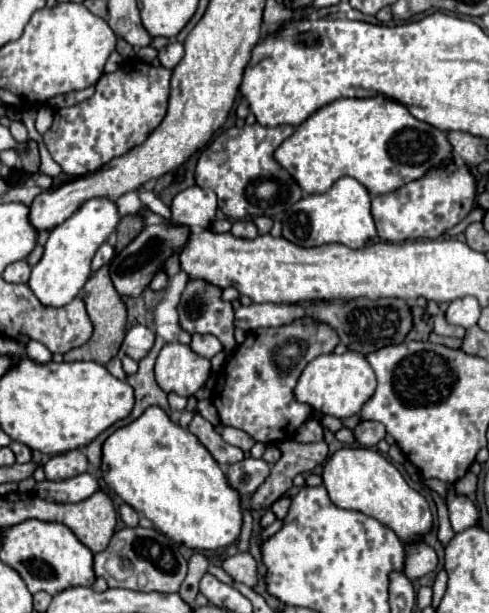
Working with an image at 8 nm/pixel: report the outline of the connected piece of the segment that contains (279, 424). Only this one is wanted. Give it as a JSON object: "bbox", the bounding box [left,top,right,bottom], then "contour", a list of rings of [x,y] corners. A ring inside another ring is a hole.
{"bbox":[213,319,339,443],"contour":[[[301,319],[283,327],[259,327],[247,333],[243,345],[231,355],[223,369],[223,381],[213,397],[223,425],[249,433],[255,441],[277,443],[293,439],[297,429],[311,419],[311,405],[299,403],[293,395],[297,379],[309,361],[323,353],[331,353],[339,337],[333,329],[311,319]]]}

